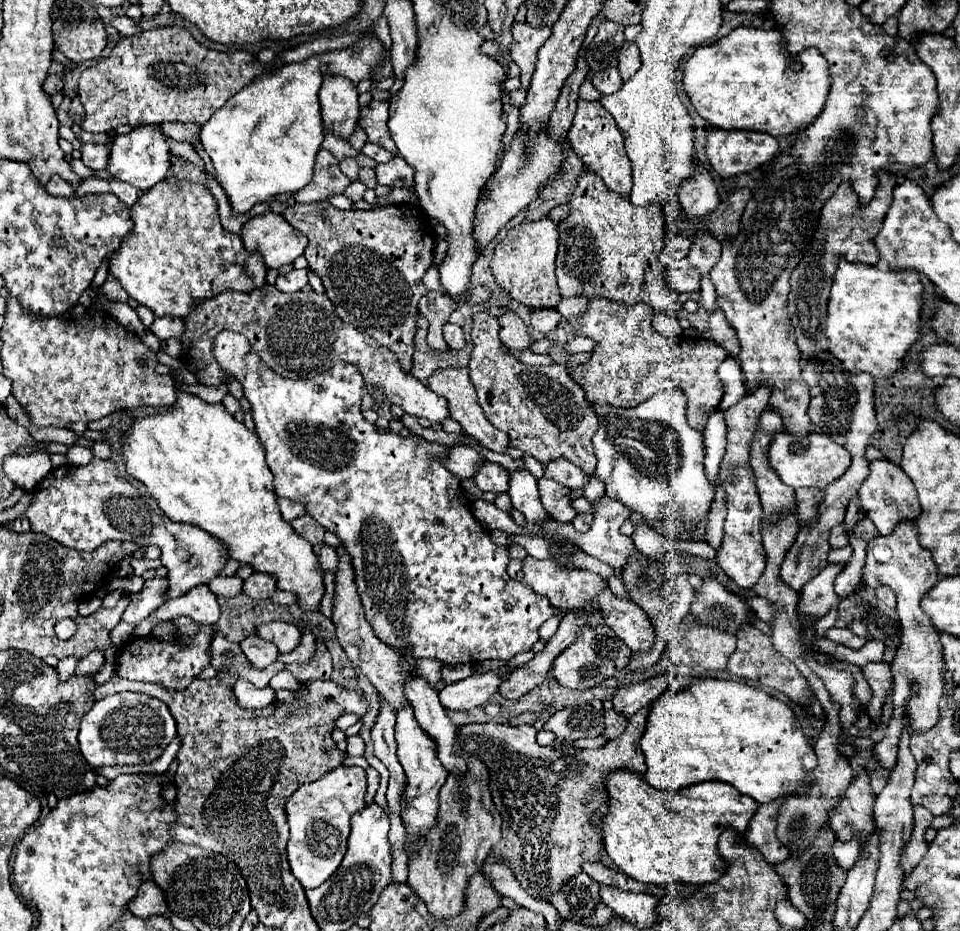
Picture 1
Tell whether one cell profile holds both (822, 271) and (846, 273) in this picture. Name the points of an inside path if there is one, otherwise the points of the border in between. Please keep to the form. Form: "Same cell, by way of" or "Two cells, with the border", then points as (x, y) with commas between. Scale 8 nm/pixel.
Two cells, with the border (830, 351), (830, 343), (825, 333), (828, 298), (831, 285), (833, 284), (833, 277), (841, 257), (853, 263), (872, 266), (881, 265)

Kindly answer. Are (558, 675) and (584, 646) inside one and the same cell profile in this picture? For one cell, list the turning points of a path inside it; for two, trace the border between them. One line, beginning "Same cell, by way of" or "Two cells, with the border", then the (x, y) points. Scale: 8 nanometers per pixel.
Same cell, by way of (575, 665)

